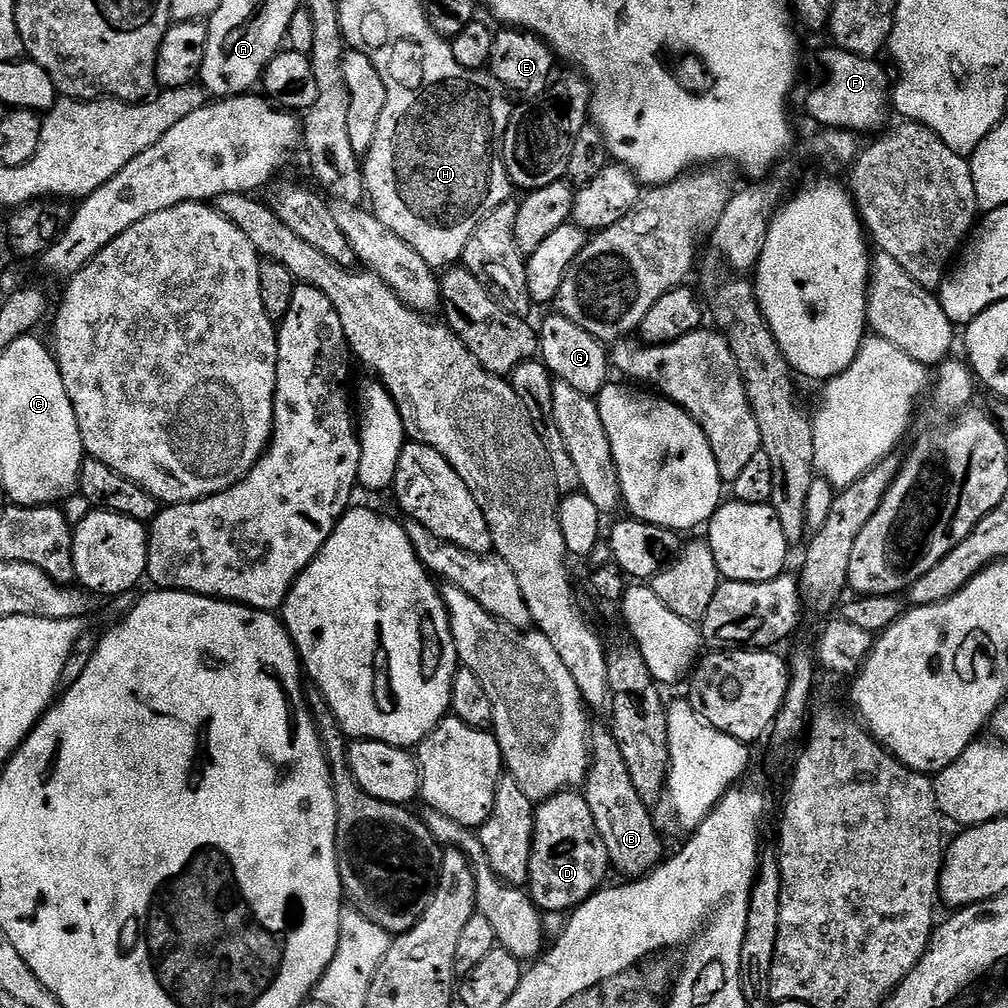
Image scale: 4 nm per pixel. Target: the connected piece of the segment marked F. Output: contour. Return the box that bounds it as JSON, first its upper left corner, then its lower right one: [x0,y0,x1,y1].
[804,46,890,133]

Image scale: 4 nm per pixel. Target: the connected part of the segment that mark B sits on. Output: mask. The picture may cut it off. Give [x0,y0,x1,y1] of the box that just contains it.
[582,727,665,878]

